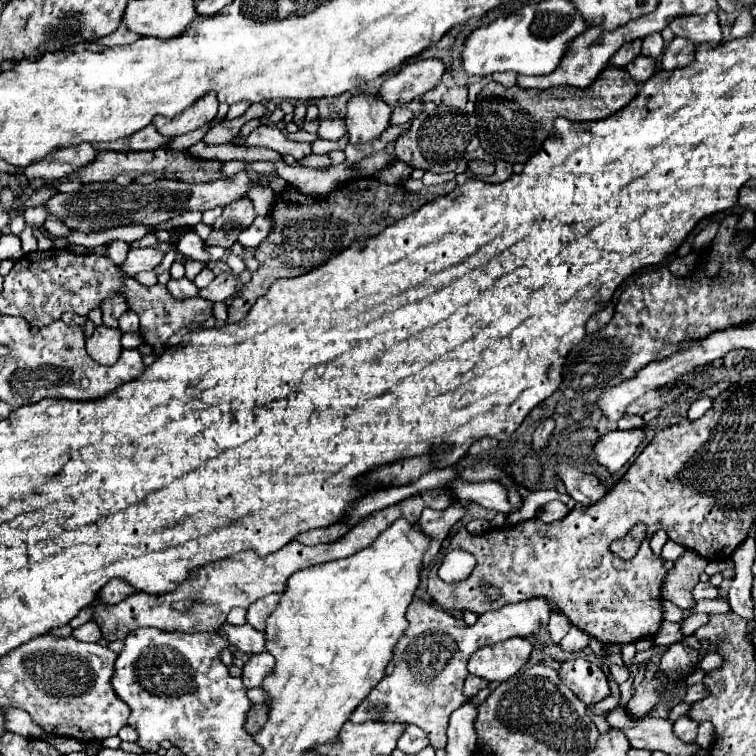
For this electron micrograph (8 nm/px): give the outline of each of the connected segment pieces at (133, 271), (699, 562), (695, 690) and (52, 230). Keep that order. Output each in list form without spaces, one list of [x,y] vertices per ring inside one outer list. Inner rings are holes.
[[[130,248],[128,258],[124,262],[124,270],[128,272],[128,276],[136,276],[138,272],[150,272],[154,268],[158,268],[162,264],[164,254],[156,248]]]
[[[684,552],[684,556],[678,558],[674,562],[674,568],[666,574],[666,580],[662,584],[662,598],[674,602],[682,610],[692,608],[696,604],[692,590],[698,584],[706,564],[708,562],[704,562],[702,556],[696,556],[696,552]]]
[[[700,682],[700,684],[694,684],[694,686],[688,688],[684,700],[686,700],[686,702],[698,702],[698,700],[702,700],[706,694],[708,694],[708,690],[706,690],[706,686]]]
[[[53,215],[48,216],[44,225],[48,232],[56,238],[66,238],[68,234],[72,234],[72,228],[68,228],[62,220],[54,218]]]

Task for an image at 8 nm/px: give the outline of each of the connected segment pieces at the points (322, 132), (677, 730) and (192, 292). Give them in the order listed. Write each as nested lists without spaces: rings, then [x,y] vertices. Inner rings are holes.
[[[322,120],[318,128],[318,138],[322,140],[338,140],[346,134],[344,120]]]
[[[680,716],[674,722],[674,734],[680,740],[696,740],[696,730],[698,730],[698,722],[692,720],[690,716]]]
[[[170,278],[170,280],[168,280],[168,284],[166,284],[166,288],[168,288],[168,292],[170,292],[172,296],[176,296],[176,298],[196,296],[196,292],[198,292],[196,284],[194,284],[194,282],[190,282],[190,280],[186,280],[186,278],[178,278],[178,280]]]

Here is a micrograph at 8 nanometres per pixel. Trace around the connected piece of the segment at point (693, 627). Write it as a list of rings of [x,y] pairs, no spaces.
[[[694,614],[687,619],[684,619],[682,624],[682,633],[684,637],[694,633],[699,627],[705,625],[709,620],[707,614]]]

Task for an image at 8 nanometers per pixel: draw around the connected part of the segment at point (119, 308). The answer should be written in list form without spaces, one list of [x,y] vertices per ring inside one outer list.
[[[114,294],[106,298],[104,304],[100,304],[100,310],[102,310],[102,322],[108,324],[110,328],[118,328],[118,318],[122,312],[128,310],[128,302],[122,294]]]

